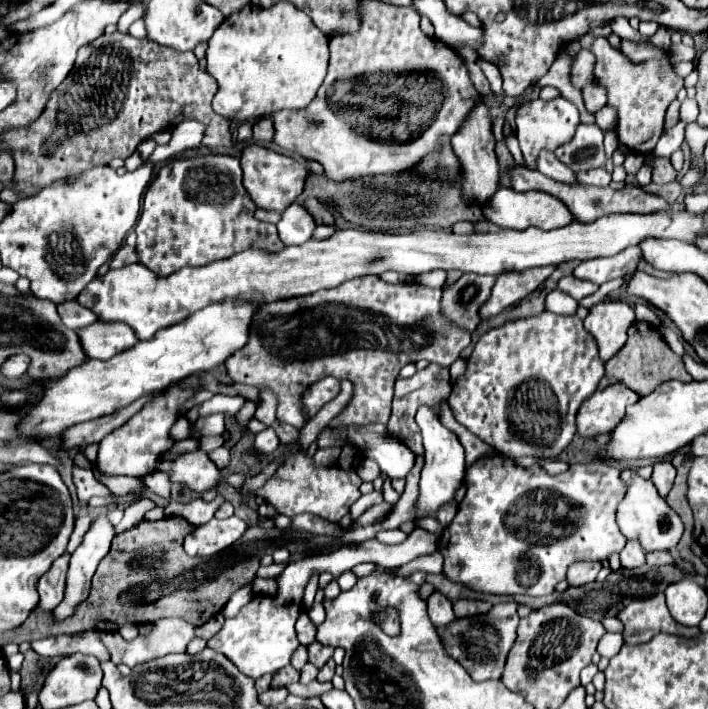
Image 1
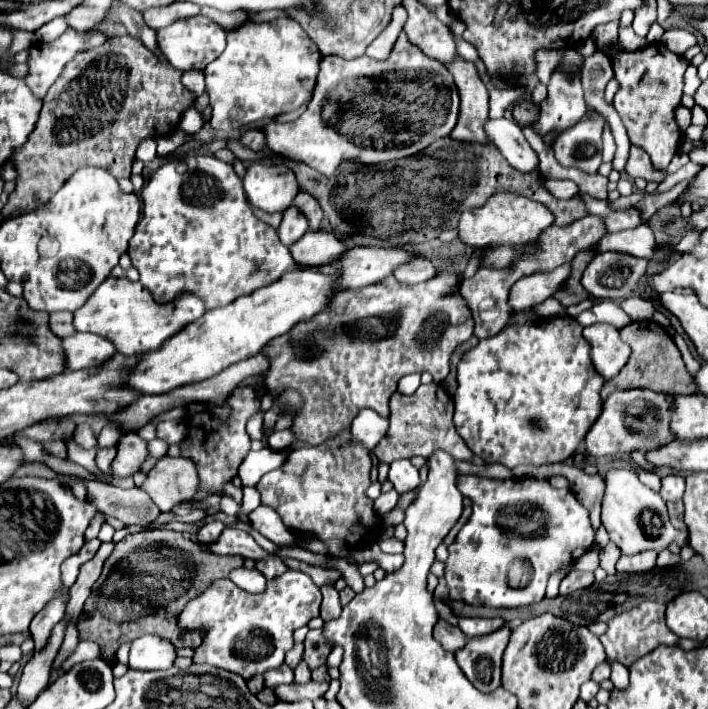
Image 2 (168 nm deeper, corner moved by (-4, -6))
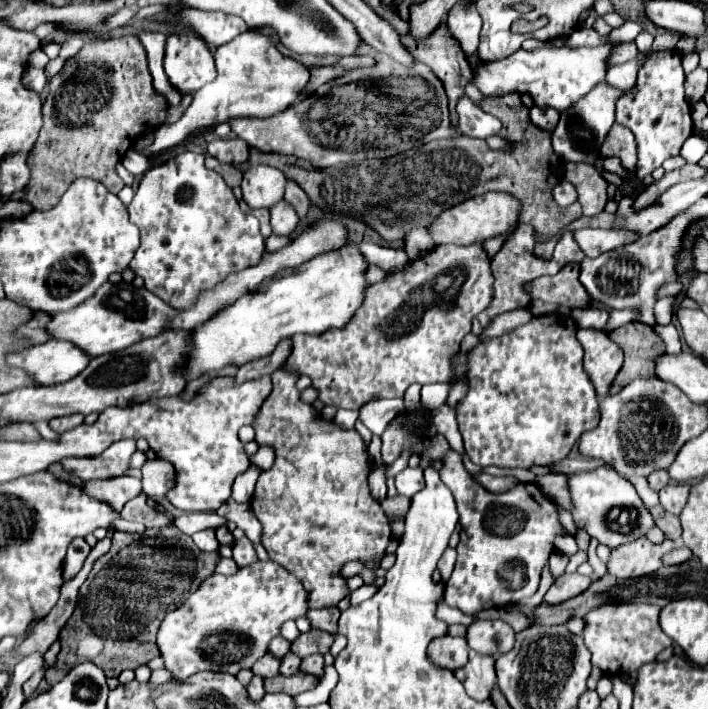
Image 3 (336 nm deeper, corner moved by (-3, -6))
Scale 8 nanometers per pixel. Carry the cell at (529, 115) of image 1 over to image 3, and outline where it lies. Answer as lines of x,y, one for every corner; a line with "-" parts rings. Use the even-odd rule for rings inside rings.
612,44
598,48
538,48
532,52
518,50
502,62
482,62
474,74
474,84
484,96
506,95
512,92
528,92
534,104
540,108
554,108
558,112
568,110
580,98
584,98
596,84
604,80
608,70
606,58

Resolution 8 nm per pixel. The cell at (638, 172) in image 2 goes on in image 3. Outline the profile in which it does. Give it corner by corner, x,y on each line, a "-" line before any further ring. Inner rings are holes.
614,124
610,128
610,134
606,136
606,142
602,144
602,158
606,156
618,156
622,160
622,166
628,172
636,170
636,160
638,160
638,150
636,150
636,140
630,130
624,126

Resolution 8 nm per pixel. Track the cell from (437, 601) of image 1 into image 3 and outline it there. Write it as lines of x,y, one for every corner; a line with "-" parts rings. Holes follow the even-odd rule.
438,636
430,642
430,658
442,668
458,670
468,662
468,644
466,638

